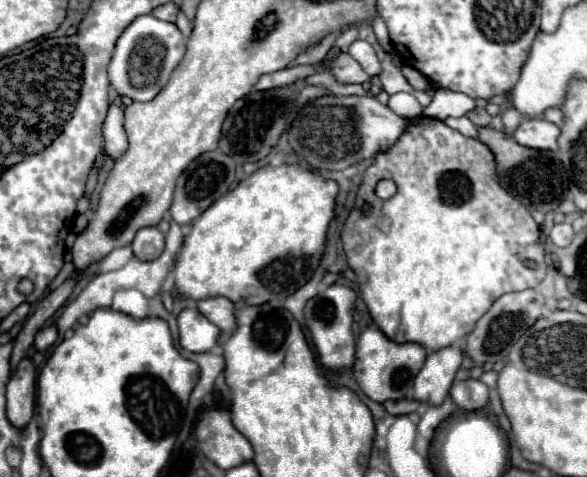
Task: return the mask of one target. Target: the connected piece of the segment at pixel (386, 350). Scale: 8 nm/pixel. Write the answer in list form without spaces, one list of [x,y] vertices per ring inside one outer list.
[[[369,326],[367,330],[361,332],[357,340],[357,360],[353,366],[353,376],[359,388],[373,402],[411,398],[411,382],[415,380],[415,374],[421,370],[425,358],[427,358],[427,350],[423,346],[395,344],[377,326]]]

